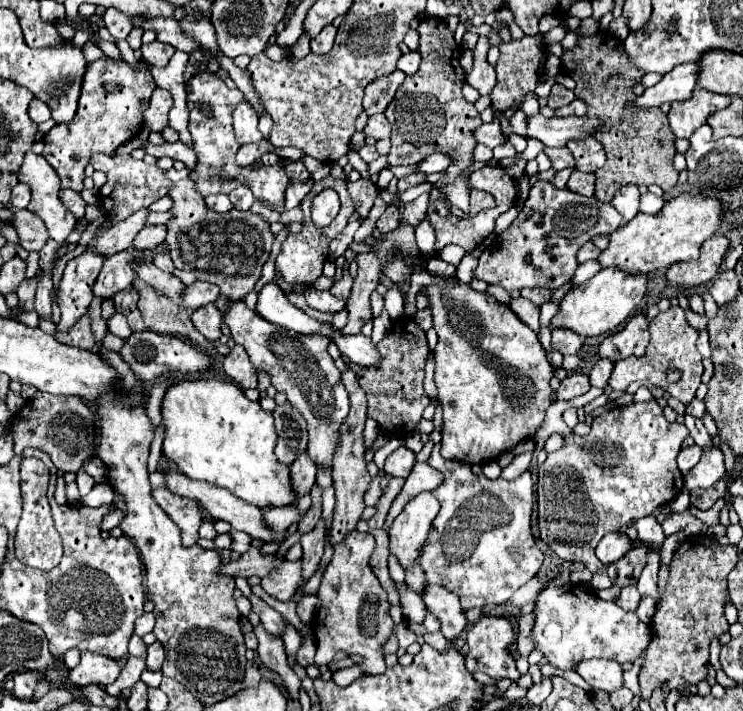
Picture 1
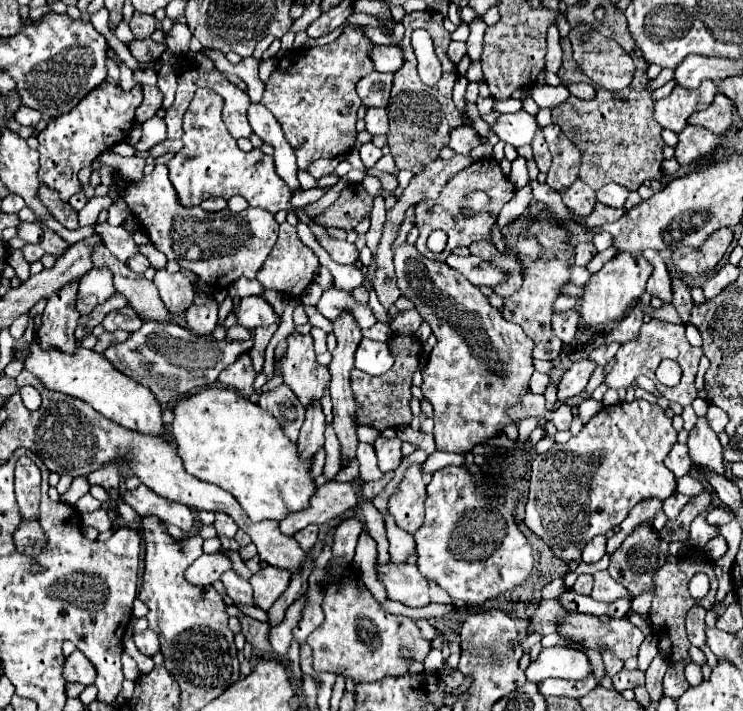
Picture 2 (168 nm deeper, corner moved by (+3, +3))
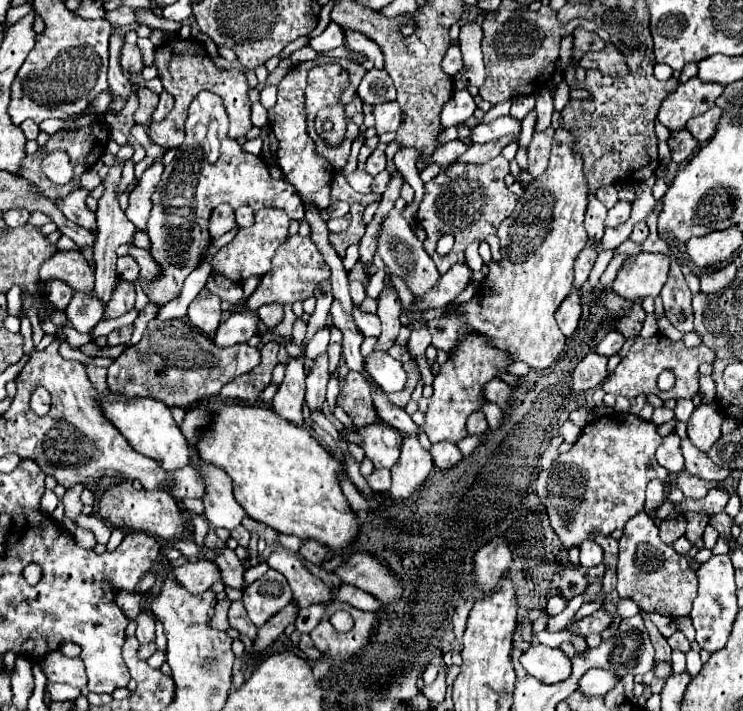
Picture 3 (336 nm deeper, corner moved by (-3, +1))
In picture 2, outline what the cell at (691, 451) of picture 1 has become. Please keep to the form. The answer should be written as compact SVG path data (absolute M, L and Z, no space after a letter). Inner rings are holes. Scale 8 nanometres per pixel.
M675 444L671 452L665 456L665 466L675 474L675 478L681 478L689 472L691 468L691 458L687 452L687 444Z

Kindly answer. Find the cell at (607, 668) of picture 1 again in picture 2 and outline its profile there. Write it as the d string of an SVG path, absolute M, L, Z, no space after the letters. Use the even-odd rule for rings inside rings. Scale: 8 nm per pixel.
M553 646L553 648L541 650L537 660L533 660L529 664L529 668L525 670L525 676L531 682L541 682L545 678L581 680L581 678L589 676L591 672L593 670L591 670L591 664L589 664L585 652Z

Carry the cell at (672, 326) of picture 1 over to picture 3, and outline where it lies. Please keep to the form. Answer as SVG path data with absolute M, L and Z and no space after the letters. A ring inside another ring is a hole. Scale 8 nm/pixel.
M655 334L651 338L641 338L639 336L633 342L633 346L629 348L629 354L615 368L615 372L611 372L605 378L603 390L611 392L615 396L625 396L629 400L637 398L639 394L647 394L647 396L655 394L655 396L659 396L663 400L667 400L667 398L677 398L677 400L679 398L689 398L691 400L697 394L697 390L699 390L699 366L703 362L713 362L713 360L715 360L715 352L711 348L707 348L705 344L697 346L697 348L687 348L683 344L683 340L673 342L667 336L663 336L663 334ZM665 368L671 368L677 374L677 384L669 392L661 392L657 388L657 376Z

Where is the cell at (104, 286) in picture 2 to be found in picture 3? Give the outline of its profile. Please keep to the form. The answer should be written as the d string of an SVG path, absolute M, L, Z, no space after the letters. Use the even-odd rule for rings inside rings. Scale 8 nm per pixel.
M91 292L85 296L85 302L69 302L65 314L75 330L91 332L91 328L103 316L103 302L99 302L99 298L95 298L95 292Z

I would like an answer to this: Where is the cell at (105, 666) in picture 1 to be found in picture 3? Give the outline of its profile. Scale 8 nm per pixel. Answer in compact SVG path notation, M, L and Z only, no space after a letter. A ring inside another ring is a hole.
M51 652L41 666L49 682L63 682L69 686L77 686L83 692L87 690L87 674L81 658L69 658L61 652Z

